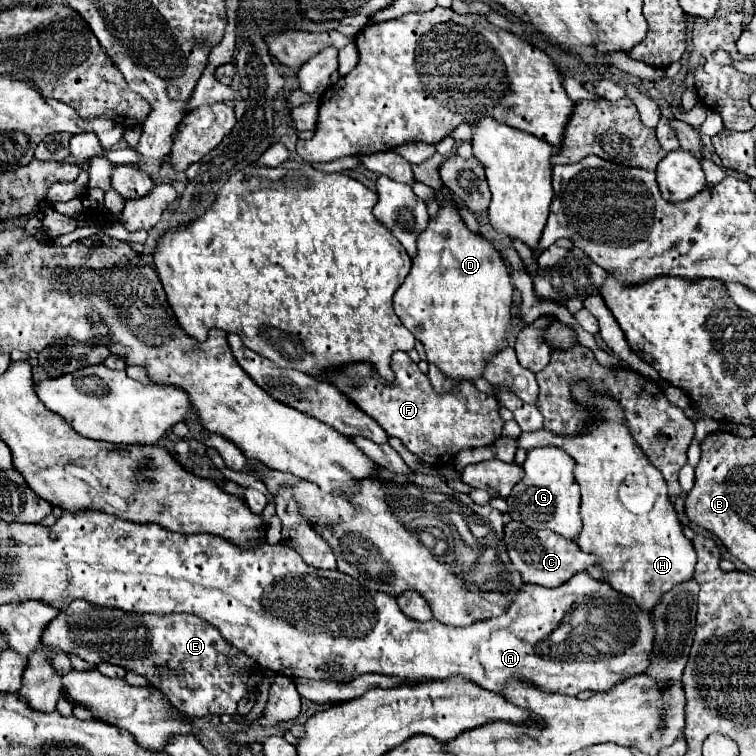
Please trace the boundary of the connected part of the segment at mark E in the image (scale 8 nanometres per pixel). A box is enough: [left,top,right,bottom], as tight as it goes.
[44,600,266,718]

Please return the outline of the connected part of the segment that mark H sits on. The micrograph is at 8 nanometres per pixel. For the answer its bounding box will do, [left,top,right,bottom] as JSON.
[518,381,696,610]

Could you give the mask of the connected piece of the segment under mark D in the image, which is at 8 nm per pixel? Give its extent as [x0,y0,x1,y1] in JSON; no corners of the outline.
[394,202,512,380]

